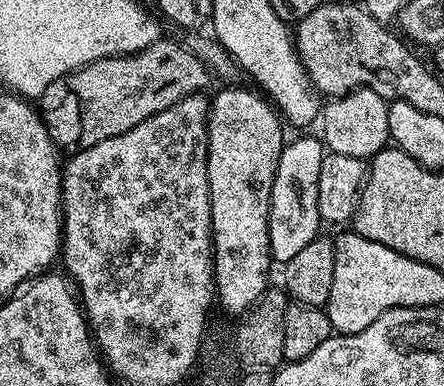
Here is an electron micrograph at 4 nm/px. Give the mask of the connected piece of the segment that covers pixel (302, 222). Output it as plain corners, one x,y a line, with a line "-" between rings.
319,137
296,138
285,145
280,153
278,168
272,185
268,231
272,257
277,263
288,262
297,252
302,252
310,240
321,233
322,223
318,212
318,172
326,147

